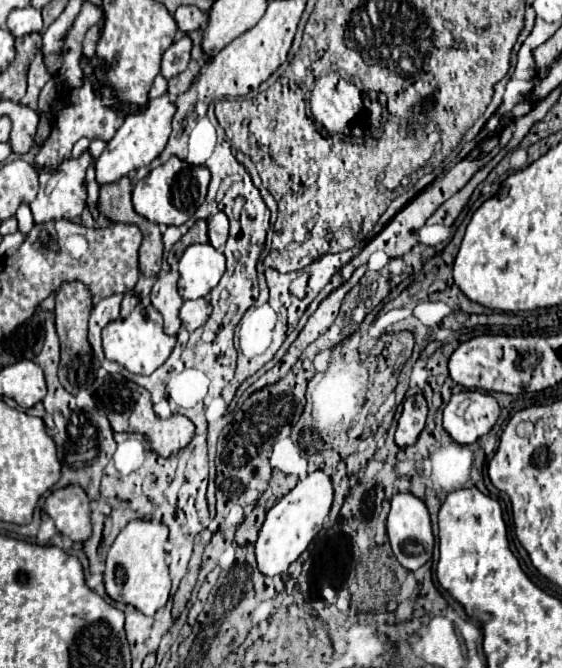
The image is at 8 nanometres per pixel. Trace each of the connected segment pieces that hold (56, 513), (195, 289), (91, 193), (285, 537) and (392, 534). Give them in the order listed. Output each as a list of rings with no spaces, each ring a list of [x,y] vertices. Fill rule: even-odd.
[[[79,486],[53,490],[45,500],[45,512],[53,518],[57,530],[73,542],[87,542],[91,538],[89,498]]]
[[[191,244],[179,258],[179,294],[183,300],[207,296],[225,272],[225,256],[211,244]]]
[[[91,164],[88,169],[86,170],[86,181],[87,181],[87,207],[89,208],[92,216],[97,221],[99,216],[99,211],[96,208],[96,203],[99,199],[99,189],[100,186],[97,184],[95,180],[95,168],[94,164]]]
[[[315,470],[313,474],[307,474],[307,478],[299,480],[299,484],[267,512],[267,518],[259,530],[255,542],[259,572],[267,576],[283,574],[289,568],[289,564],[295,562],[299,554],[303,554],[311,544],[311,540],[319,534],[323,520],[329,514],[331,502],[333,502],[333,486],[327,474]]]
[[[397,494],[391,500],[391,512],[387,518],[387,536],[391,542],[391,550],[403,568],[415,572],[427,560],[431,560],[435,538],[433,538],[433,530],[431,530],[429,512],[427,512],[427,506],[423,504],[423,500],[419,500],[413,494]]]

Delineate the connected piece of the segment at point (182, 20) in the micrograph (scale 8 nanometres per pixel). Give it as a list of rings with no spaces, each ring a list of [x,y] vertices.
[[[179,6],[173,12],[173,18],[177,22],[177,28],[185,34],[193,32],[193,30],[199,30],[201,24],[205,24],[205,20],[207,20],[207,16],[197,6]]]

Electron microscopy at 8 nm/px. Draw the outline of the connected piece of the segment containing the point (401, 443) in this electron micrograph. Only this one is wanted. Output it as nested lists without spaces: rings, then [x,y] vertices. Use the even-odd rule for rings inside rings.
[[[413,394],[405,398],[403,402],[403,412],[397,422],[397,432],[395,432],[395,444],[399,448],[413,446],[425,426],[427,418],[427,402],[423,394]]]

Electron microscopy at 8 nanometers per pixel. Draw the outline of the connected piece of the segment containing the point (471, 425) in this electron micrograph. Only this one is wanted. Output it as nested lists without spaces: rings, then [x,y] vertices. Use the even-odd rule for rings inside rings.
[[[463,390],[459,394],[453,394],[449,404],[443,410],[443,428],[449,432],[449,436],[457,444],[473,444],[479,436],[487,434],[499,416],[499,404],[497,400],[487,392],[477,390]]]

